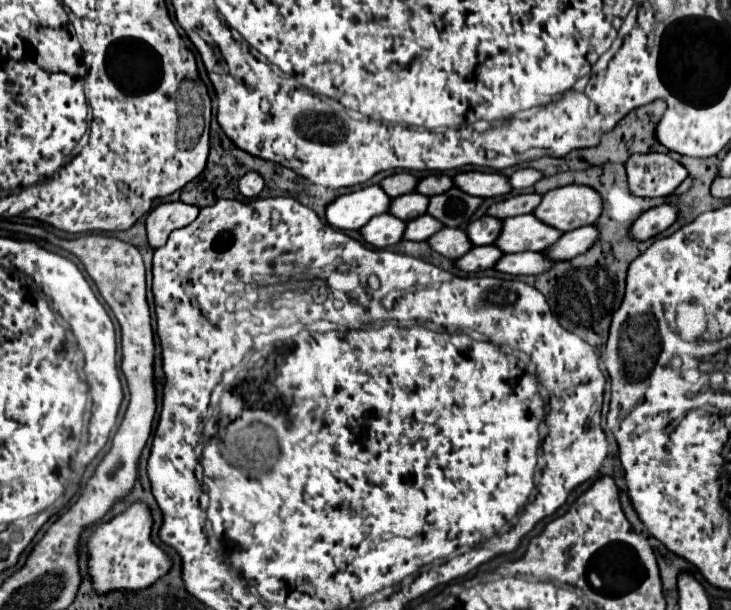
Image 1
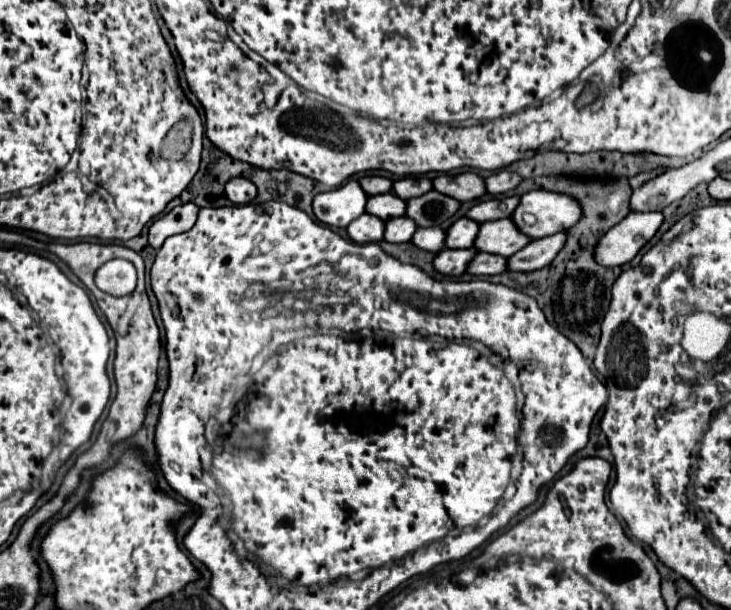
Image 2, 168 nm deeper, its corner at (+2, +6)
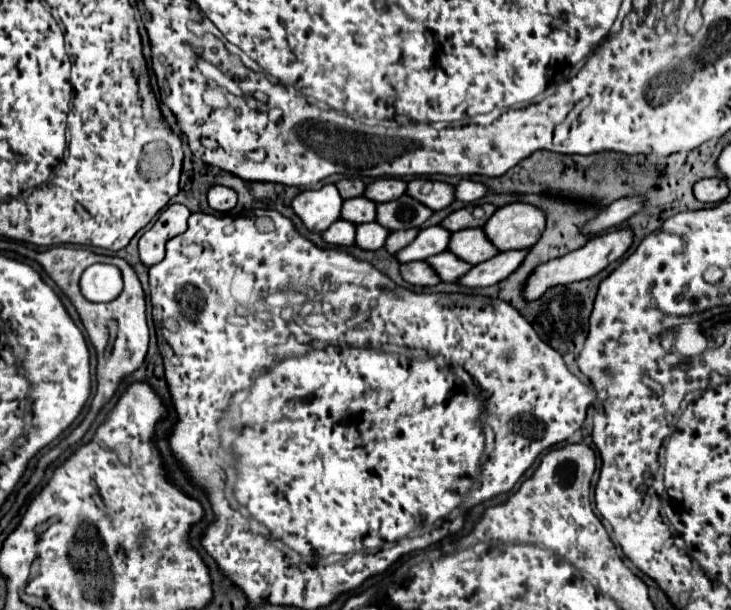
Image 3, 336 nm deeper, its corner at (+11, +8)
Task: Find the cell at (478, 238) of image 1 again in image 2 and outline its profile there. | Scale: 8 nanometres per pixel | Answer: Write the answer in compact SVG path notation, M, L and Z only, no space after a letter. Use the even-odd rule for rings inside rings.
M463 216L459 218L449 230L447 230L447 242L445 248L471 248L477 238L479 222L473 222L471 218Z

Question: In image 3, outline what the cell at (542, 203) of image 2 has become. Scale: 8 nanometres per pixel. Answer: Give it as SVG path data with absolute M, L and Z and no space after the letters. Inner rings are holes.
M508 204L498 208L488 224L484 224L484 234L498 252L532 248L540 234L544 232L544 212L530 204Z

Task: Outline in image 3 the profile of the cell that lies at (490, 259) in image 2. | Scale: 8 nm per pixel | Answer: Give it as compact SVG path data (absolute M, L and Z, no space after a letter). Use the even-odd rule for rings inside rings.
M440 252L440 254L432 256L432 258L428 258L426 264L440 276L442 282L458 280L464 272L468 272L468 268L472 268L470 264L464 264L460 258L456 258L450 252Z

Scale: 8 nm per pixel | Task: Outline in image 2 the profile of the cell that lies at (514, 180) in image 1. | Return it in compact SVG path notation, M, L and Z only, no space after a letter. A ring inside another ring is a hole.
M501 170L501 172L495 172L491 174L485 184L487 184L487 192L489 194L505 194L509 190L515 190L519 184L521 184L521 176L515 174L515 172L509 172L509 170Z

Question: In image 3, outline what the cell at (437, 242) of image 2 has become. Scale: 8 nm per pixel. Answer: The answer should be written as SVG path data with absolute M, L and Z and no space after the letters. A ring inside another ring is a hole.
M412 228L412 230L396 230L392 234L388 234L388 242L384 244L384 248L392 254L396 254L398 250L402 250L404 246L408 246L418 234L418 228Z

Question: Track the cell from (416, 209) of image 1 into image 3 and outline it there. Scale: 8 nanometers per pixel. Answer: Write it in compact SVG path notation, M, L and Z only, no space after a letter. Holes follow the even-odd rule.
M364 196L344 200L344 208L340 214L342 220L352 220L352 224L372 222L376 218L376 204Z

